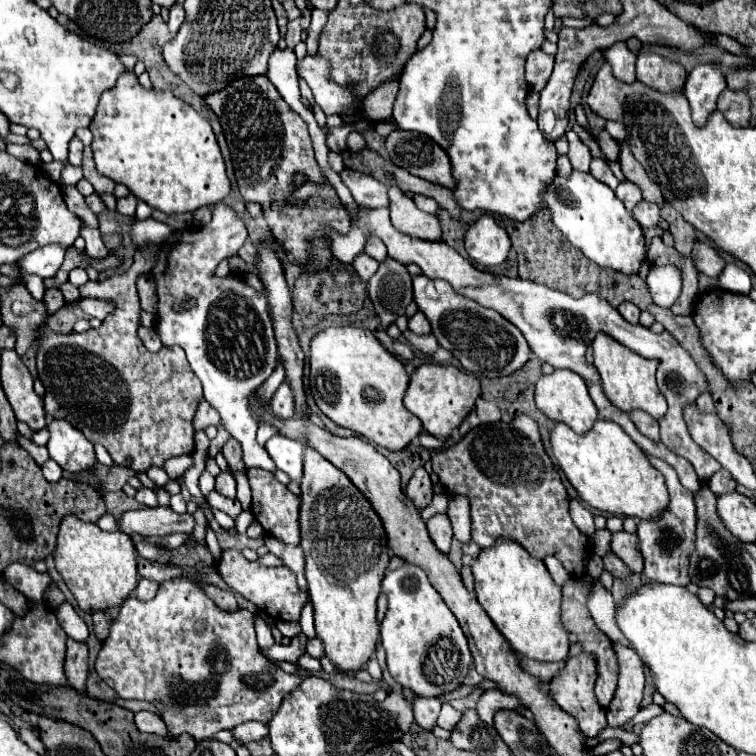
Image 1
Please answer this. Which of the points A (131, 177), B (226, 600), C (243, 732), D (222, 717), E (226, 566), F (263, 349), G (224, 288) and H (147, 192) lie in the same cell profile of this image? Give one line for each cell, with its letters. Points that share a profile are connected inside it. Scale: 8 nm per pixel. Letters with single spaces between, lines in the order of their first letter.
A H
B
C
D
E
F G

